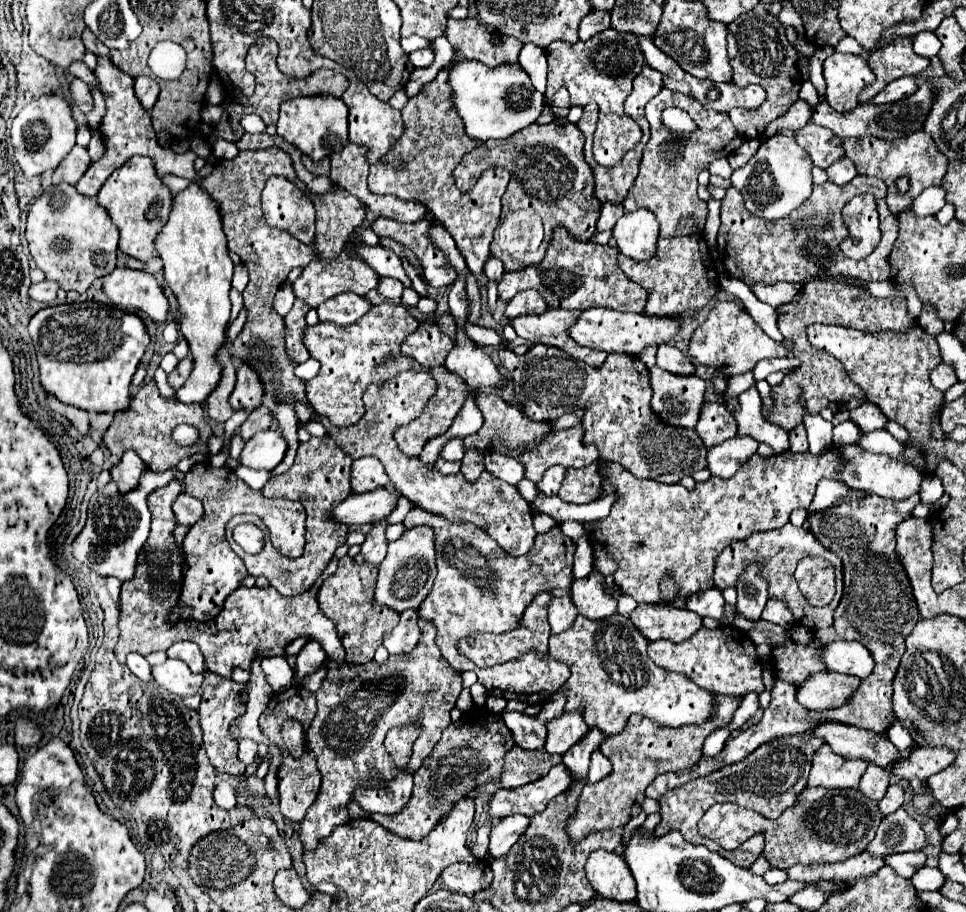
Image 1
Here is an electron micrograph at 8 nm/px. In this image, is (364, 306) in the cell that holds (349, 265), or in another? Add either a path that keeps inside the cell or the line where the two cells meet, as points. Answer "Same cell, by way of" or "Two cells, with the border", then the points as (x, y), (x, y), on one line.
Two cells, with the border (316, 309), (322, 302), (326, 302), (326, 300), (343, 293), (354, 293), (366, 297)

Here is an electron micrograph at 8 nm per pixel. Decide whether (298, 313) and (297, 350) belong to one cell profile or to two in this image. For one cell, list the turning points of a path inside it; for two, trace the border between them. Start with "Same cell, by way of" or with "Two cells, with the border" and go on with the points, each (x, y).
Same cell, by way of (289, 322), (297, 347)

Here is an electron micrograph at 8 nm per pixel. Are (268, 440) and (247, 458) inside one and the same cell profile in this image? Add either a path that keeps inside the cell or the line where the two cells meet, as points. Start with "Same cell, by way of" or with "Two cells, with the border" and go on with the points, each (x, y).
Same cell, by way of (248, 458)

